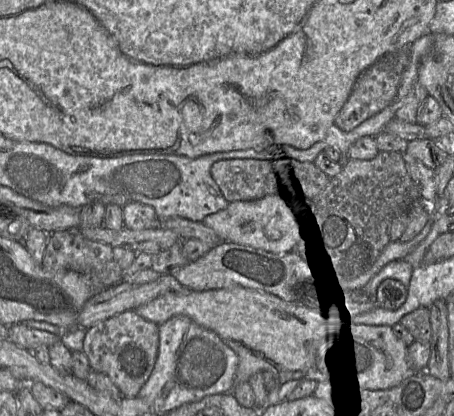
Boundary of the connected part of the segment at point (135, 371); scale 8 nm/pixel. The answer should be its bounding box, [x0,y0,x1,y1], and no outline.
[82,310,159,398]

